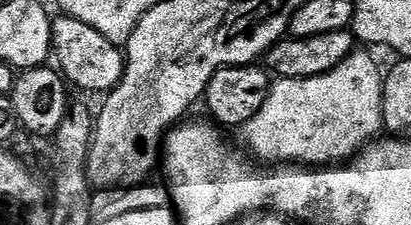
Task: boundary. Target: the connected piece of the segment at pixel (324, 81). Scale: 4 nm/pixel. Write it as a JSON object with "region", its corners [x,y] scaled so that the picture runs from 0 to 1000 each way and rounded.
{"region":[[[888,213],[861,218],[835,284],[786,320],[786,338],[737,356],[674,347],[655,387],[640,480],[591,564],[603,680],[618,707],[637,702],[645,729],[830,729],[886,667],[932,578],[932,311],[895,231]]]}

